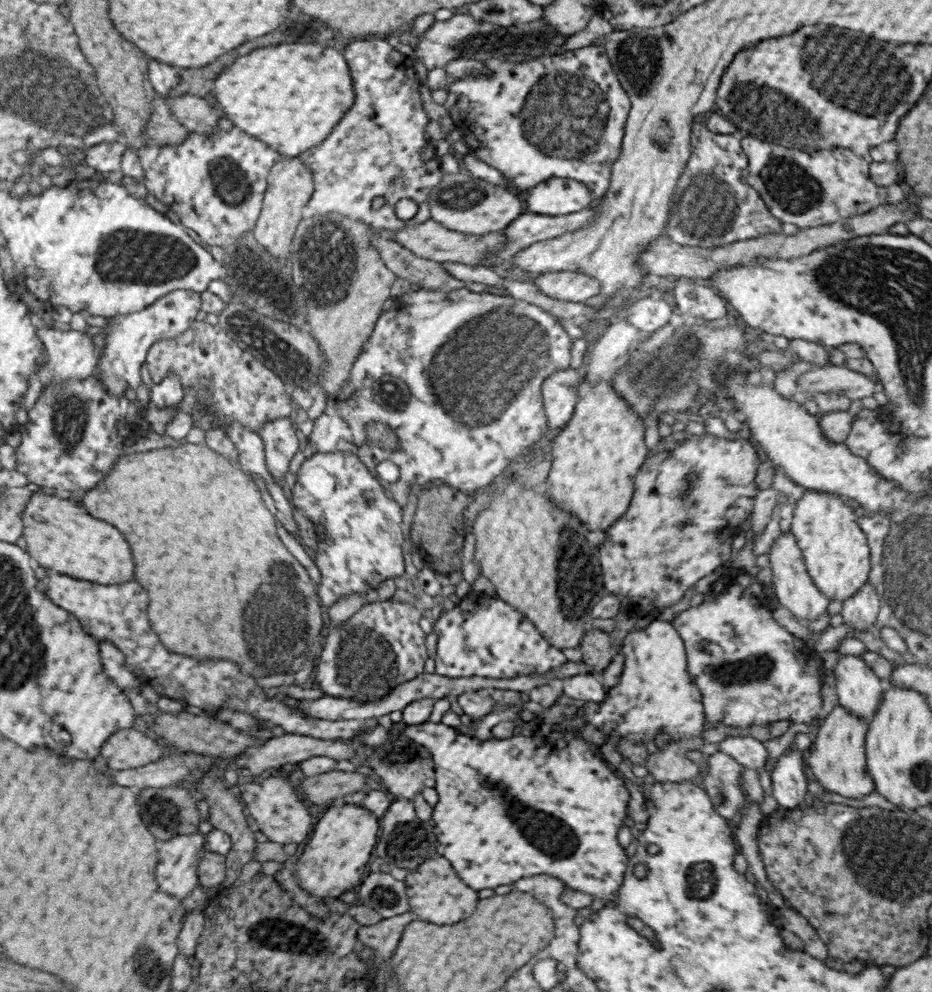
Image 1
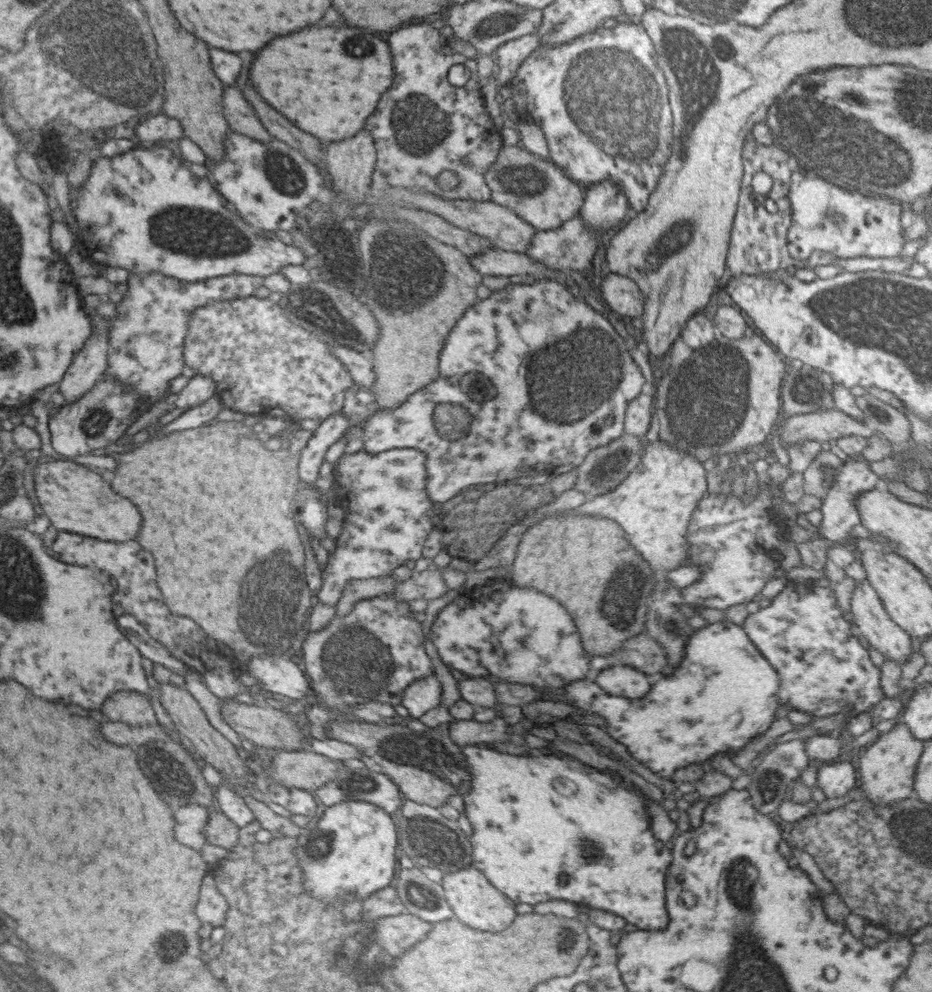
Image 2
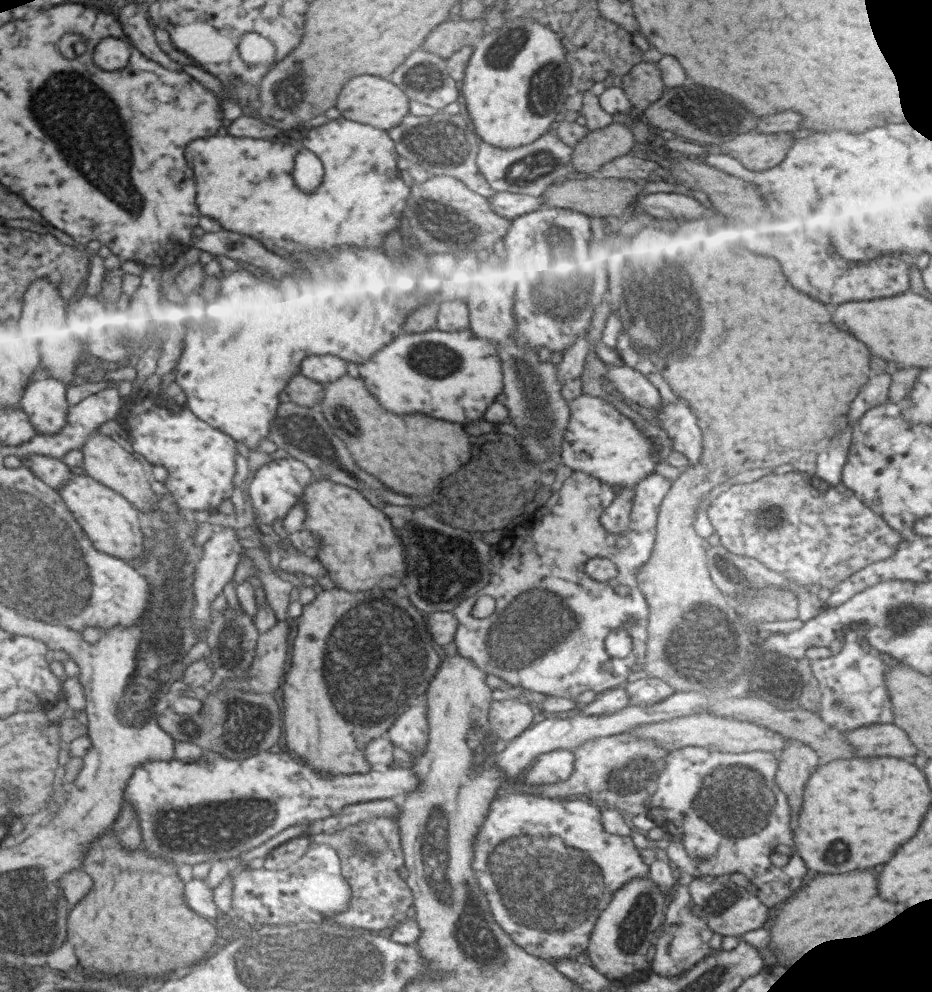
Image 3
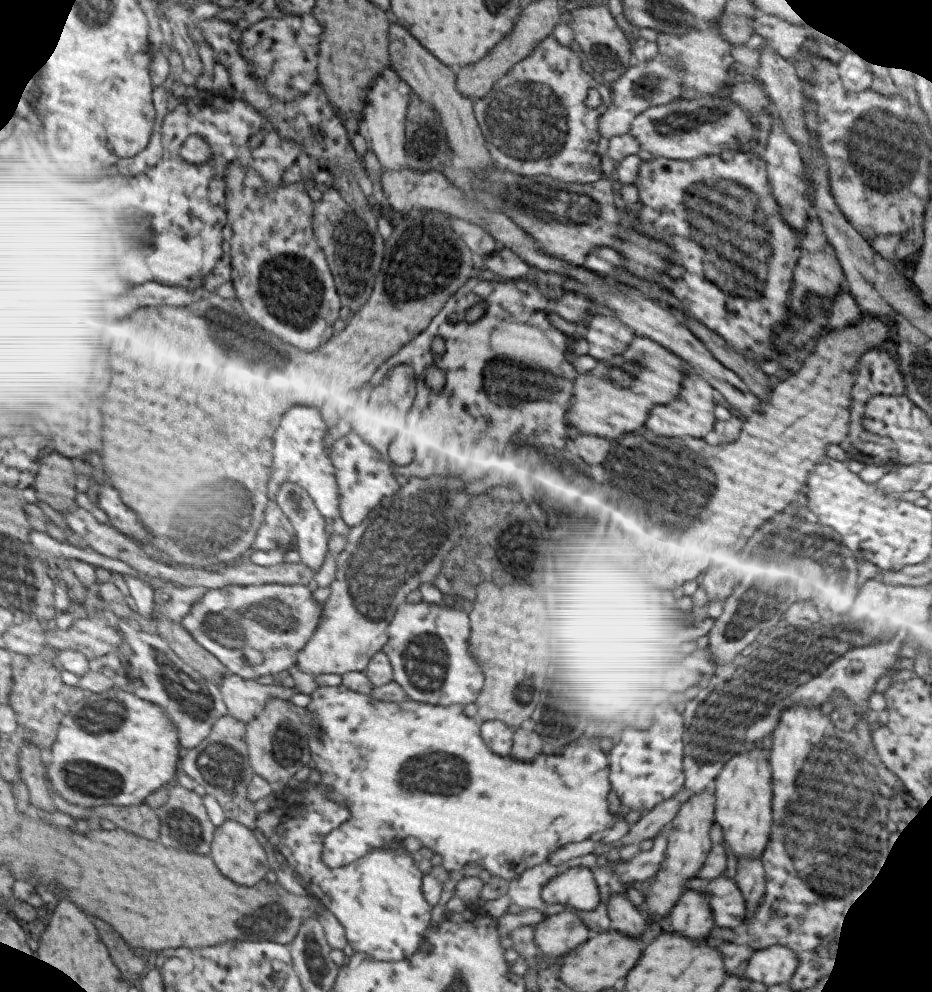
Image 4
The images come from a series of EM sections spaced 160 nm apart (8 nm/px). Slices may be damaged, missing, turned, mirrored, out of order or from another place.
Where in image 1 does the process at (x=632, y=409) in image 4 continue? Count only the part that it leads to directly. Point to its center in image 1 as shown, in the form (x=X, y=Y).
(x=669, y=75)

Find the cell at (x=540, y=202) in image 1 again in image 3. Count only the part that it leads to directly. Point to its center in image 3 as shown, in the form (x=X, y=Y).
(x=557, y=765)

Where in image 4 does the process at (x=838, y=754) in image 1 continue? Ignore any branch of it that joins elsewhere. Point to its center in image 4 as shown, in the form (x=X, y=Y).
(x=599, y=962)

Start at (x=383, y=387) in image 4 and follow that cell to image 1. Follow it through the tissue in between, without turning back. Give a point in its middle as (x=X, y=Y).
(x=364, y=536)

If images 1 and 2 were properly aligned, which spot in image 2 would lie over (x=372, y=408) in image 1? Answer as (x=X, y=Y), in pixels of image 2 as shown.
(x=457, y=404)

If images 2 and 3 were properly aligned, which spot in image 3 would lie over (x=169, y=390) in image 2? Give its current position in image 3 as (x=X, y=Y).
(x=858, y=470)

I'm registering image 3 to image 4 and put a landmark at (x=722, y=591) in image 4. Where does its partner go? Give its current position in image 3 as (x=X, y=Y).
(x=271, y=622)

